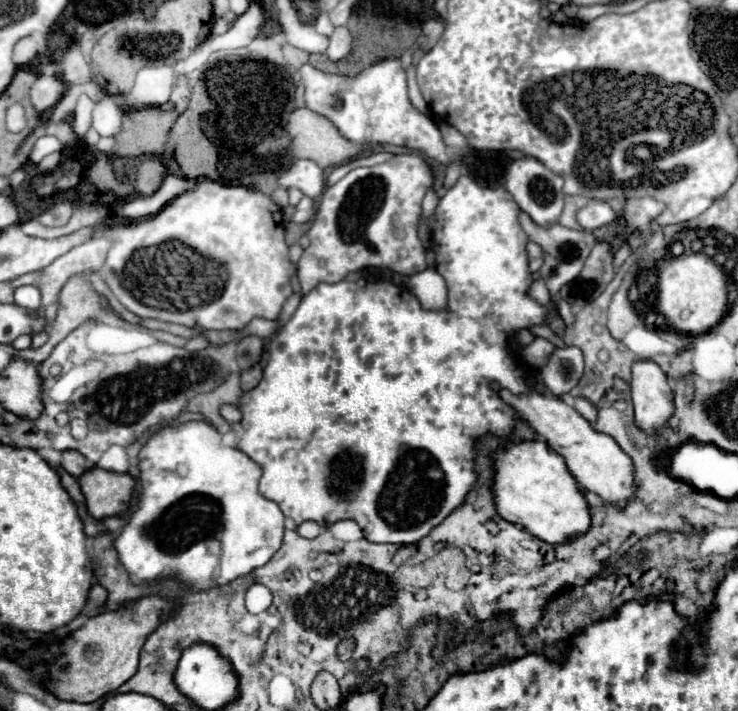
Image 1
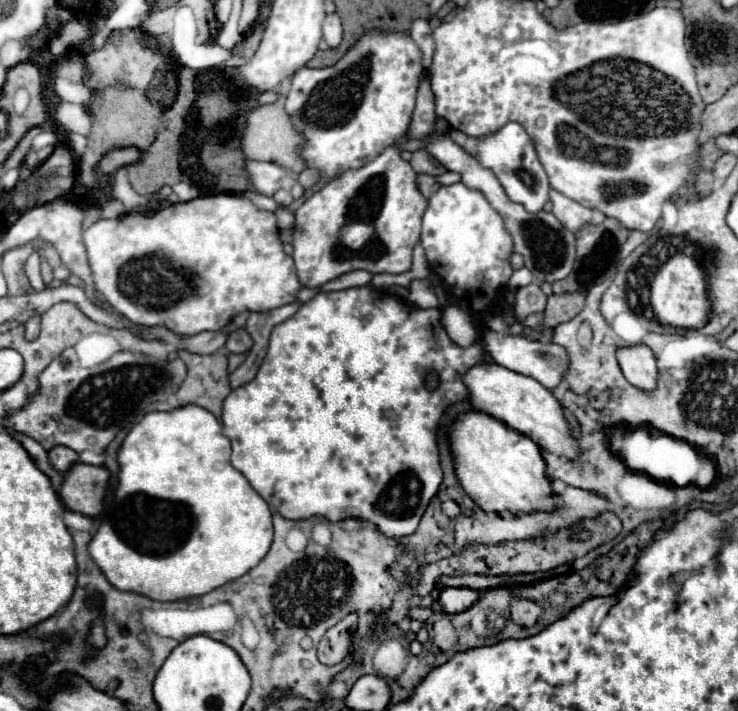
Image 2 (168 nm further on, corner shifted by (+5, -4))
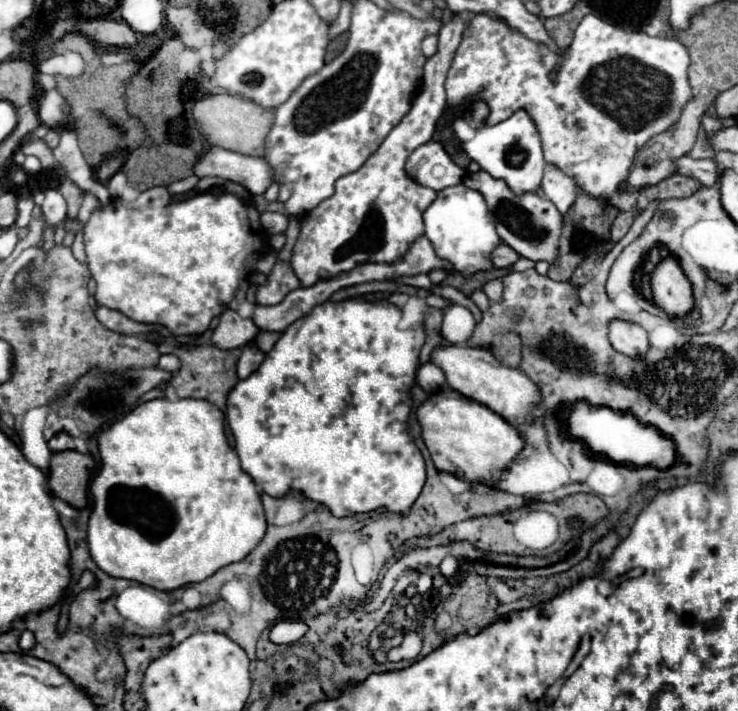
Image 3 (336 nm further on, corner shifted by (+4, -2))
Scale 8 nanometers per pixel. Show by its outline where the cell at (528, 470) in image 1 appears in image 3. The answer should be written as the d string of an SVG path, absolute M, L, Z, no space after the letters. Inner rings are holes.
M454 391L434 393L416 411L416 417L422 425L422 437L436 469L452 473L470 485L494 487L494 483L498 483L502 473L524 449L524 439L516 427L506 423L492 409L486 409L486 405L478 405Z

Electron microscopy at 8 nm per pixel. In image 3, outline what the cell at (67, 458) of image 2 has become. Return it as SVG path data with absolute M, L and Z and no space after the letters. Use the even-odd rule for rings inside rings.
M58 433L48 441L48 447L52 453L60 453L60 451L72 451L74 449L74 439L66 433Z

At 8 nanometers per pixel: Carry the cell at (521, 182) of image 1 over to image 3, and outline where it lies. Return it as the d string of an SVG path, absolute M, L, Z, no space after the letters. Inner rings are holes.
M516 111L506 121L494 125L494 127L478 127L476 137L472 141L460 143L464 153L480 165L480 169L488 171L492 177L506 181L506 185L516 193L536 193L542 185L544 177L544 157L542 157L542 145L538 131L534 123L530 121L526 111Z

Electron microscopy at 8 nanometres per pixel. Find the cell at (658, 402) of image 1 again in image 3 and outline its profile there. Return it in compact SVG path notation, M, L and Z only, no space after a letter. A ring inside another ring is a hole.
M612 321L610 323L610 345L630 357L644 357L650 349L650 341L648 341L648 333L636 325L636 323L626 323L626 321Z

